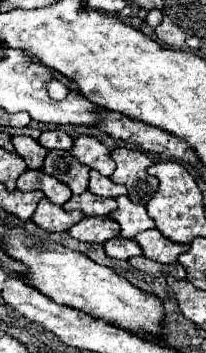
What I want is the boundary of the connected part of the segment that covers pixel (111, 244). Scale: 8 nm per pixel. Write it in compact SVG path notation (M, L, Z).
M112 238L104 244L104 250L110 258L120 258L120 260L128 260L132 256L142 256L140 246L134 240L126 240L126 238Z

